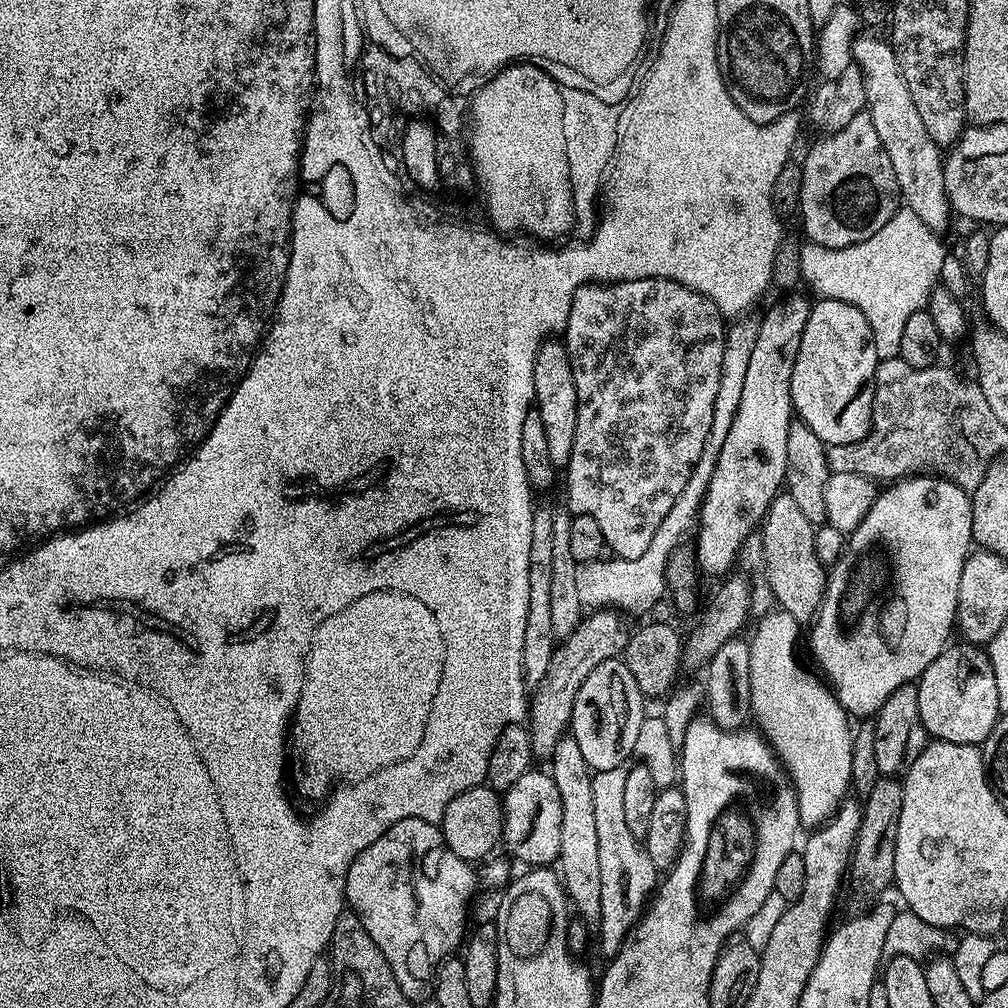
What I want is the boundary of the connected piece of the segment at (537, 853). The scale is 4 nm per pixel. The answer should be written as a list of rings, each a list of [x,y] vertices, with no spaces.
[[[529,770],[503,793],[504,835],[502,848],[513,852],[524,866],[548,866],[559,854],[562,827],[562,798],[547,771]]]

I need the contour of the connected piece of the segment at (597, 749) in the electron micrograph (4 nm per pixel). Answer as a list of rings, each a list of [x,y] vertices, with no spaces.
[[[613,658],[590,670],[578,698],[574,698],[570,735],[577,740],[593,773],[619,768],[627,756],[633,755],[638,730],[646,717],[644,703],[646,697],[638,690],[638,682],[634,682],[634,674],[630,674],[623,659]]]

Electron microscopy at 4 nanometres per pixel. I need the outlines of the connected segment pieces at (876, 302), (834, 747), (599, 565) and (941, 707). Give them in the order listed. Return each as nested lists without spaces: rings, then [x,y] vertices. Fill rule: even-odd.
[[[904,206],[890,218],[890,222],[886,222],[886,226],[882,226],[882,230],[878,230],[878,234],[854,246],[823,248],[811,242],[805,243],[800,250],[800,275],[803,283],[808,283],[817,292],[815,295],[819,299],[846,302],[862,310],[866,322],[870,322],[879,359],[889,360],[900,354],[902,333],[907,320],[915,312],[927,309],[930,294],[933,288],[937,287],[946,255],[946,249],[940,239],[937,233],[930,230],[930,226],[926,226],[926,222],[922,222],[922,218],[918,218],[918,214],[914,214],[914,210]]]
[[[781,610],[769,611],[767,614],[759,617],[755,623],[756,633],[750,636],[748,640],[748,645],[750,646],[750,698],[752,699],[750,716],[760,735],[768,741],[769,746],[771,746],[773,752],[776,753],[780,763],[784,765],[784,771],[788,773],[788,779],[791,780],[792,788],[796,792],[801,825],[808,826],[808,824],[812,824],[811,826],[819,826],[826,823],[826,821],[836,813],[836,809],[844,803],[852,788],[852,738],[854,735],[854,728],[853,725],[848,725],[848,723],[850,723],[850,717],[848,713],[845,712],[843,706],[836,700],[836,694],[832,691],[831,687],[829,687],[815,671],[812,671],[813,673],[807,672],[807,670],[800,665],[800,660],[796,657],[796,647],[800,644],[800,630],[802,630],[802,624],[792,617],[791,614]]]
[[[740,318],[736,324],[727,329],[722,354],[722,378],[718,382],[718,398],[714,398],[714,419],[710,421],[710,434],[706,434],[706,446],[702,446],[702,454],[686,487],[670,513],[666,514],[657,533],[654,534],[650,547],[638,559],[601,558],[586,564],[579,564],[576,572],[576,583],[580,593],[580,602],[588,610],[604,610],[611,608],[629,614],[649,613],[654,603],[665,595],[667,584],[665,570],[668,562],[677,551],[684,536],[696,522],[700,504],[713,477],[714,466],[718,462],[718,454],[722,454],[722,446],[726,442],[726,434],[730,434],[730,425],[734,422],[734,414],[738,414],[738,402],[742,398],[742,385],[746,379],[746,369],[754,351],[754,338],[758,338],[759,323],[752,318]]]
[[[959,643],[945,648],[921,674],[916,684],[918,714],[932,740],[980,746],[1002,715],[998,687],[987,651],[974,644]]]

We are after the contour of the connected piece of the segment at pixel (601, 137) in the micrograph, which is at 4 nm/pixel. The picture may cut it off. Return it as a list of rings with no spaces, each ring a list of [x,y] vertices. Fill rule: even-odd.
[[[573,86],[564,94],[564,102],[566,102],[564,134],[572,166],[576,214],[578,214],[578,222],[574,226],[574,238],[583,242],[596,230],[598,213],[592,209],[593,189],[602,188],[602,181],[616,155],[616,131],[620,113],[617,106],[612,105],[615,103],[609,102],[603,96],[595,96],[584,86]]]

